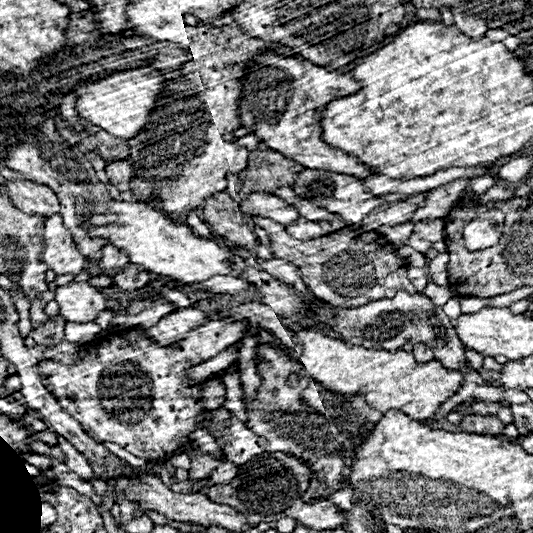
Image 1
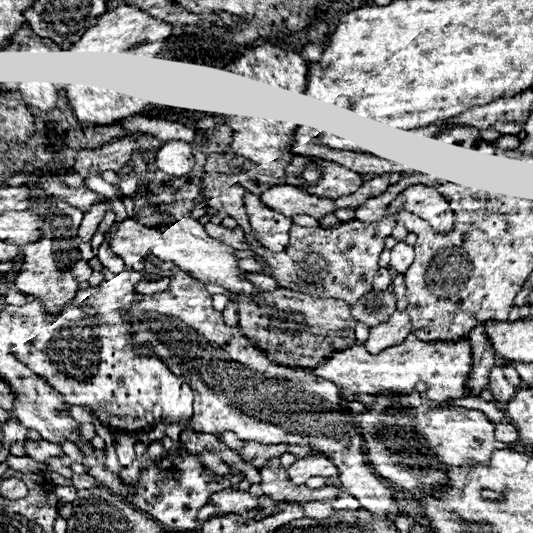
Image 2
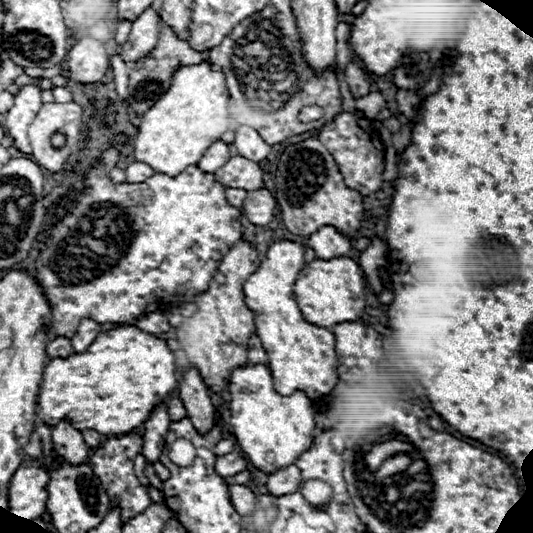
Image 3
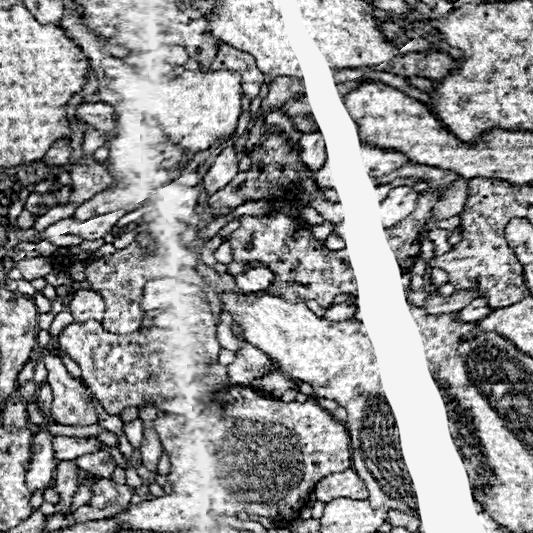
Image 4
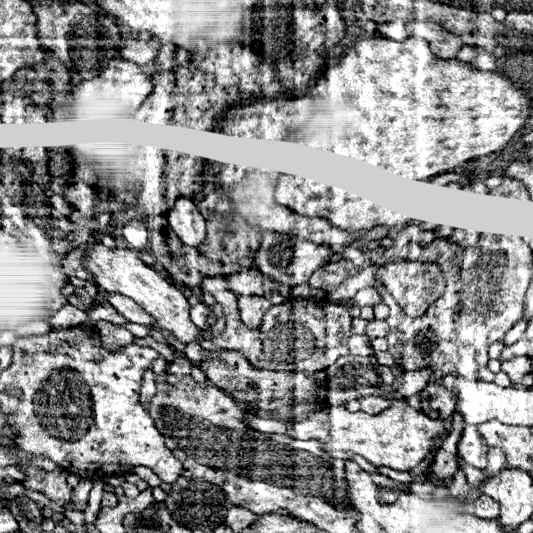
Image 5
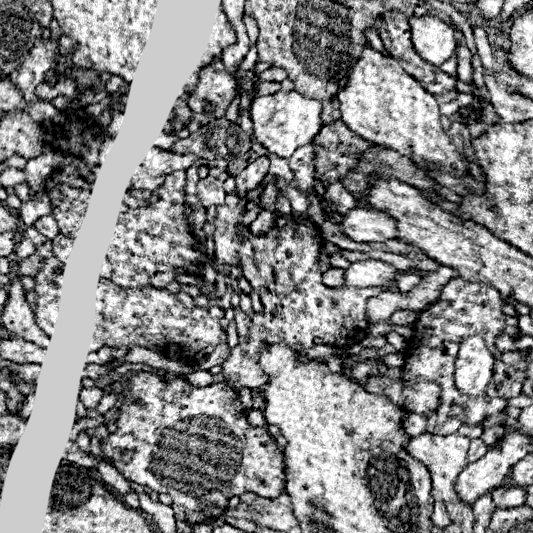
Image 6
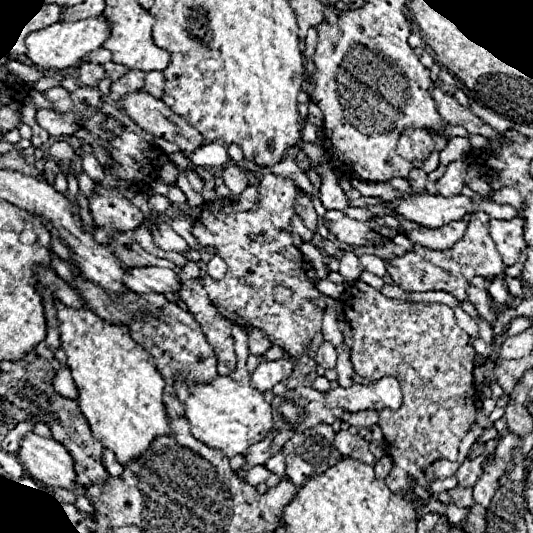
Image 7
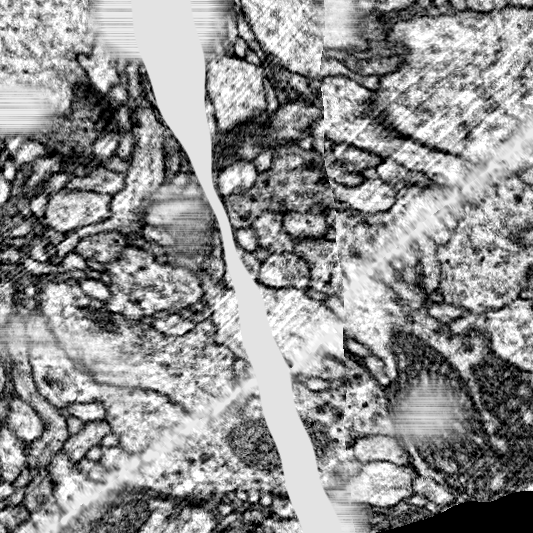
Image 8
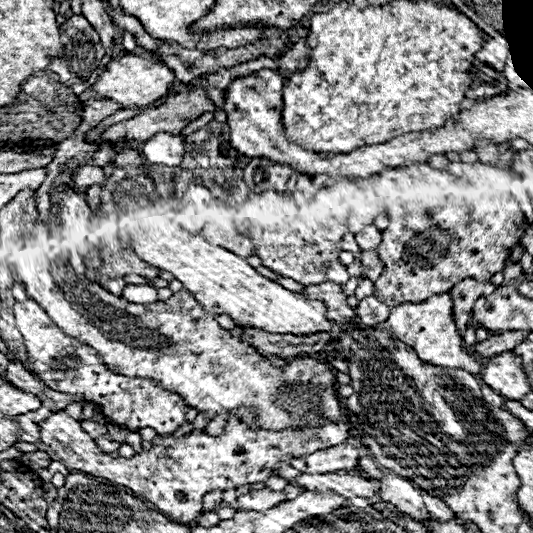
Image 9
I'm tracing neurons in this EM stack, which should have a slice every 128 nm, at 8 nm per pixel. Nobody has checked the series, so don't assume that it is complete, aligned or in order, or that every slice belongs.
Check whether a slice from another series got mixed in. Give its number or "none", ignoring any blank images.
3

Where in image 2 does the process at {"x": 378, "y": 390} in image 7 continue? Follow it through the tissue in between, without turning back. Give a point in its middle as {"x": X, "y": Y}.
{"x": 21, "y": 228}

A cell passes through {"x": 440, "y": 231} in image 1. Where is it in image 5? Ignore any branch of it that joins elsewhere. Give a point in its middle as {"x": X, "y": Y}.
{"x": 369, "y": 298}

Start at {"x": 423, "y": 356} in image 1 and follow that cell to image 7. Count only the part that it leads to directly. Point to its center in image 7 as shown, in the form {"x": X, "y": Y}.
{"x": 153, "y": 83}

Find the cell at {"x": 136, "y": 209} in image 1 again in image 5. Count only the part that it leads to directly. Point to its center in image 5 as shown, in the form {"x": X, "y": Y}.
{"x": 124, "y": 273}

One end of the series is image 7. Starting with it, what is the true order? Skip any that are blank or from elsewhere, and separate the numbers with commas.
7, 6, 4, 8, 9, 2, 5, 1

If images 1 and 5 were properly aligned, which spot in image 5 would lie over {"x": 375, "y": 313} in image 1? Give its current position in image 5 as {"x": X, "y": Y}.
{"x": 310, "y": 377}

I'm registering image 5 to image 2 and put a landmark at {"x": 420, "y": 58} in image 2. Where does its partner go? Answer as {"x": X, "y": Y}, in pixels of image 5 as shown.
{"x": 403, "y": 117}

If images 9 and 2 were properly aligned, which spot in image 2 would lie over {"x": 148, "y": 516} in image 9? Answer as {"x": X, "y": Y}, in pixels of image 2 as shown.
{"x": 155, "y": 528}

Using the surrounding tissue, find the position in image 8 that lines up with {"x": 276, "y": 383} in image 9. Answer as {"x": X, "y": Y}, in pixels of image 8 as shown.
{"x": 317, "y": 395}

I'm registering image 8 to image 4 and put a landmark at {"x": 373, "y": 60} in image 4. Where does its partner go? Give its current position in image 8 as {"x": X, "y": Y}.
{"x": 371, "y": 54}

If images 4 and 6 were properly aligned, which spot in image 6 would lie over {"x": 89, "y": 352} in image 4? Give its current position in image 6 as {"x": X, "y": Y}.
{"x": 55, "y": 281}

